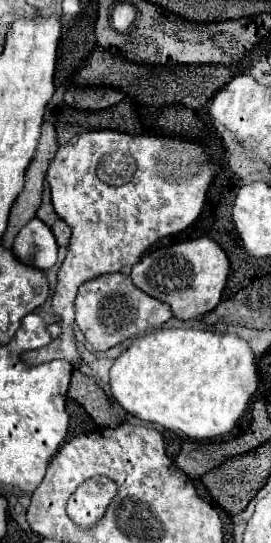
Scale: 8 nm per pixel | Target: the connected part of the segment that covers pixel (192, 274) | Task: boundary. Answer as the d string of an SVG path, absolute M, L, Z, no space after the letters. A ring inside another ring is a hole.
M196 238L186 242L176 242L172 246L162 246L148 252L138 264L132 266L132 280L134 284L150 294L166 302L174 316L180 320L190 320L212 312L222 296L226 286L226 278L230 272L230 262L226 252L212 240L212 238Z

